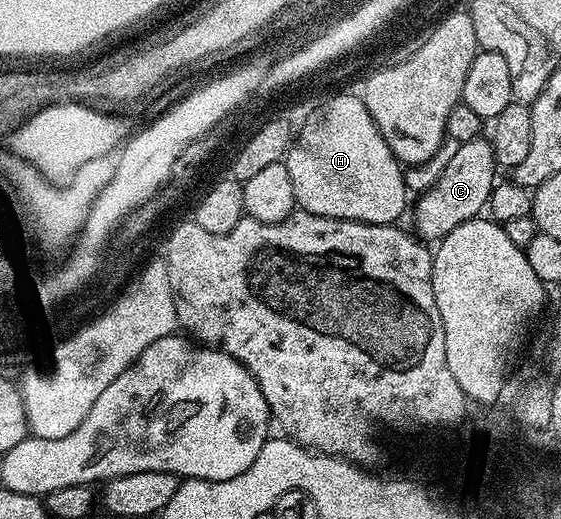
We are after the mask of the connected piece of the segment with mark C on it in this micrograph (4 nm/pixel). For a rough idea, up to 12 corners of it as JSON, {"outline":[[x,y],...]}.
{"outline":[[492,143],[455,147],[416,202],[421,239],[445,238],[487,207]]}

